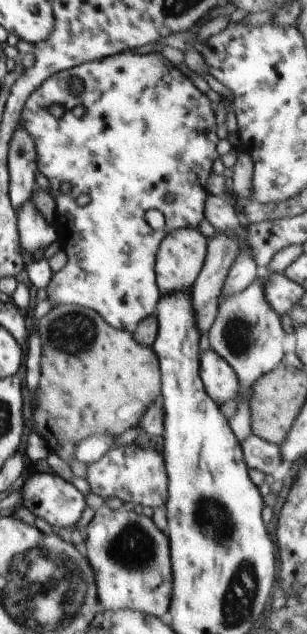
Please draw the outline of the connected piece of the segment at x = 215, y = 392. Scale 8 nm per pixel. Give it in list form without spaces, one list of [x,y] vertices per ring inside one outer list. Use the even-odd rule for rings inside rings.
[[[206,350],[201,353],[199,364],[204,389],[217,406],[239,399],[241,385],[238,376],[225,359],[219,358],[212,350]]]

